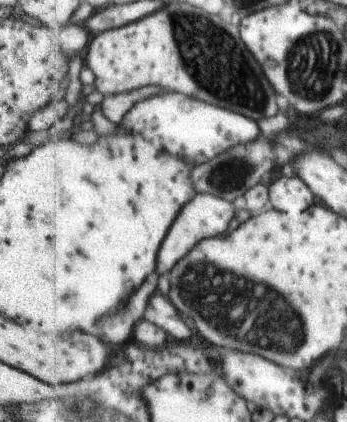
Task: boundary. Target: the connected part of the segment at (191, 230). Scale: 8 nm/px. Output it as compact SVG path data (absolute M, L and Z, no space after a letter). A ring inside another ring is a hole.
M207 193L197 195L191 200L191 204L183 210L183 214L179 216L179 220L175 222L175 228L171 228L171 236L167 238L167 244L163 244L163 252L159 252L157 272L159 274L171 272L173 266L183 259L185 255L190 254L190 250L202 240L231 232L235 226L233 222L235 211L235 205L222 196Z

